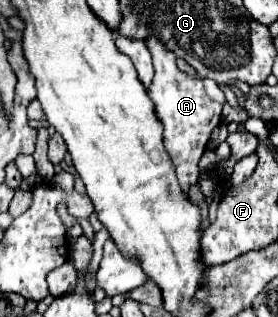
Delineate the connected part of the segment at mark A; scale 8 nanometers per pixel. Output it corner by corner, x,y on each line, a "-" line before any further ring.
151,35
151,39
145,43
153,55
153,65
155,65
155,77
153,77
153,83
147,89
147,93
155,103
155,113
159,117
159,121
163,123
163,143
175,163
177,179
187,193
189,187
199,177
197,163
199,163
201,155
205,153
205,147
211,139
211,131
221,121
223,105
209,99
209,95
203,89
203,81
199,77
191,77
177,69
175,53
167,51
167,47
163,47
163,41
157,35

